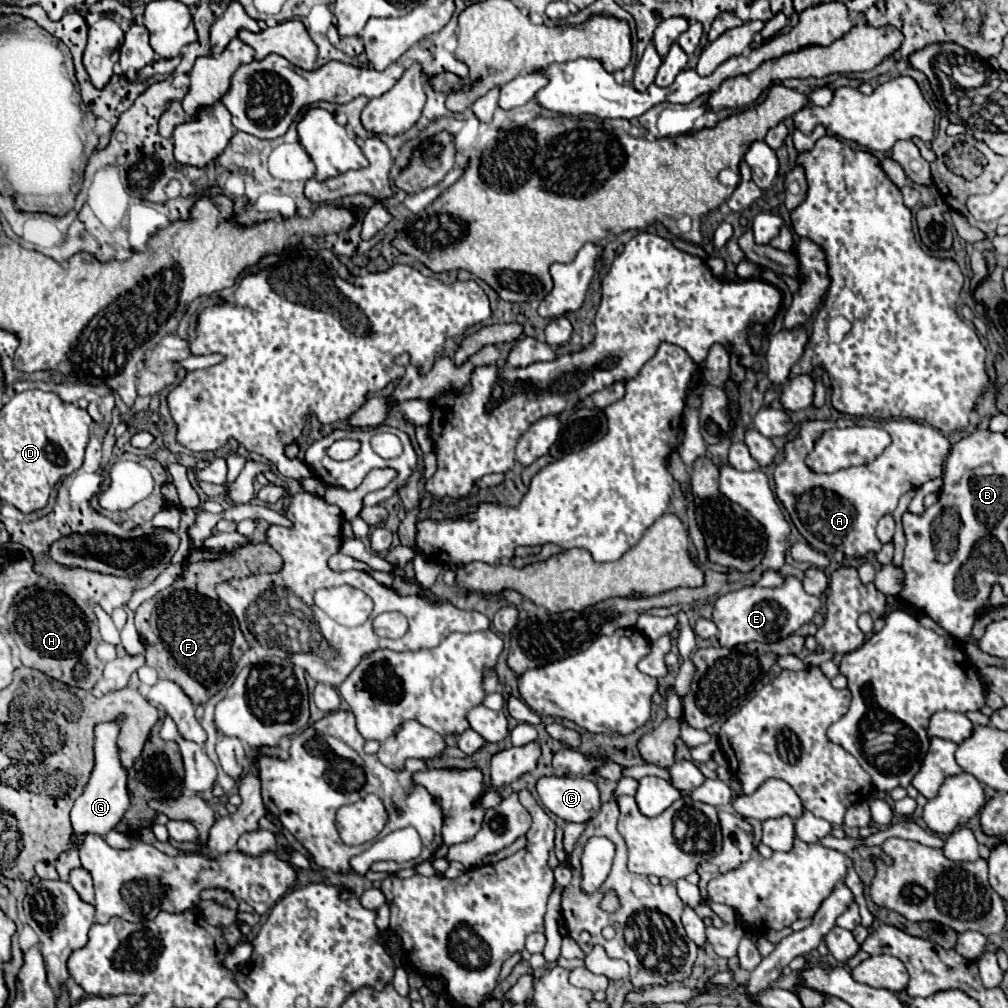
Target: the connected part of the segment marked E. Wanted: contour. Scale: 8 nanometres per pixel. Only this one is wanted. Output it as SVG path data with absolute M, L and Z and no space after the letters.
M787 577L787 581L775 589L763 589L753 585L719 597L715 601L711 621L715 621L719 629L717 639L721 647L735 647L749 641L775 643L781 641L783 637L793 635L801 625L809 623L819 609L821 609L821 599L805 593L799 579Z

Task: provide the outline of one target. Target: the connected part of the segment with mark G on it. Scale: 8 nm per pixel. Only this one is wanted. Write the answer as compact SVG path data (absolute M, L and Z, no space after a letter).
M101 723L95 727L95 769L87 783L83 795L75 801L71 809L71 827L75 835L107 835L125 815L129 809L129 795L127 795L127 771L119 763L119 749L117 749L117 733L119 723Z

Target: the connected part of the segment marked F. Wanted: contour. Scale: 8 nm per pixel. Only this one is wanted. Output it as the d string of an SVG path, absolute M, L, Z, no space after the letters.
M247 543L223 555L187 557L185 577L161 593L161 603L143 603L135 611L135 627L145 643L145 665L153 667L161 679L177 683L195 705L205 705L225 687L243 649L249 649L235 615L215 593L215 585L231 577L277 573L281 567L283 559L267 543Z

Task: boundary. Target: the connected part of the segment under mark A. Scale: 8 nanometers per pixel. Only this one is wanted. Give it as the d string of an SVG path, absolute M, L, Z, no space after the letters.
M845 417L844 420L835 421L834 426L829 421L803 423L799 435L785 445L785 459L775 467L773 479L779 501L789 511L795 527L813 549L825 555L843 551L849 559L863 559L869 553L879 553L881 541L875 535L877 521L895 511L899 497L909 489L921 487L925 481L943 475L943 461L949 455L951 443L945 435L941 435L939 429L927 423L917 423L911 419L875 421L875 425L887 429L893 439L881 457L869 465L841 469L831 475L813 473L805 465L805 457L821 434L834 427L851 425L851 419Z

